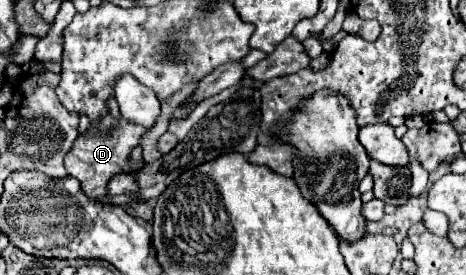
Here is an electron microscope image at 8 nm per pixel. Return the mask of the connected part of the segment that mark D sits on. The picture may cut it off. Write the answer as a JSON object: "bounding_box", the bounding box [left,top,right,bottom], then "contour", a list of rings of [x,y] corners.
{"bounding_box":[64,118,146,200],"contour":[[[106,118],[98,126],[92,124],[86,134],[76,138],[72,150],[68,152],[68,156],[64,160],[64,166],[66,166],[68,174],[82,184],[82,192],[88,198],[94,200],[94,198],[106,196],[106,184],[114,174],[132,172],[132,170],[138,170],[138,168],[144,166],[144,164],[130,164],[128,162],[130,150],[134,146],[138,146],[138,140],[144,134],[146,134],[144,128],[140,128],[140,126],[136,126],[136,124],[128,122],[128,120],[116,120],[116,124],[112,128],[112,120]]]}

